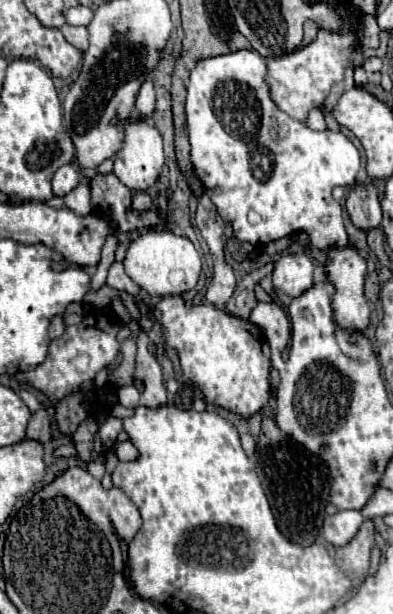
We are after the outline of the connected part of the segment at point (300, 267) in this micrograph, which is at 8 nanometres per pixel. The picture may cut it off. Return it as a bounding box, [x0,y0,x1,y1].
[273,255,313,297]

